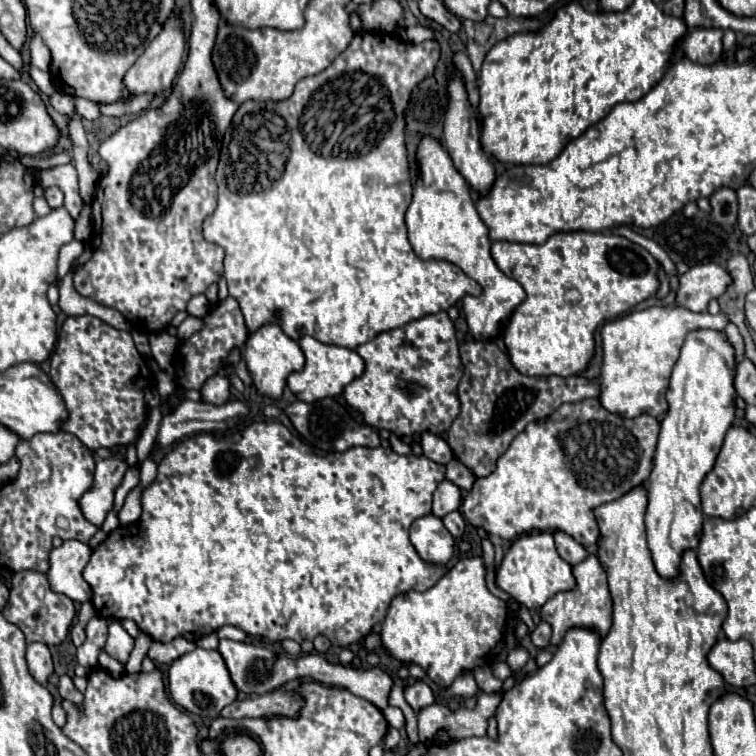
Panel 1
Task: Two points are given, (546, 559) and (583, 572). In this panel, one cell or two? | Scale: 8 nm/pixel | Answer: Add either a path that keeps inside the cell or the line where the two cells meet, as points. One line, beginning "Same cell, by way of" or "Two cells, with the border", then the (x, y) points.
Two cells, with the border (539, 612), (546, 604), (546, 601), (554, 597), (556, 593), (574, 589), (576, 580), (572, 573), (572, 566)

